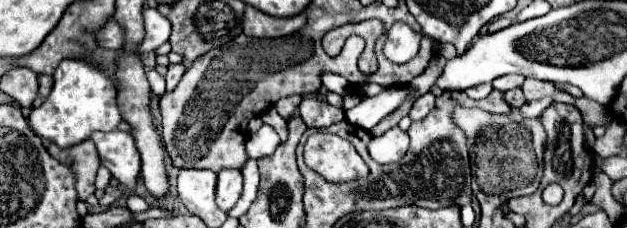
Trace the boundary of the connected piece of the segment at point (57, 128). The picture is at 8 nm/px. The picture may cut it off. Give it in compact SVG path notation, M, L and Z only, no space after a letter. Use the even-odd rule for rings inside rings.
M65 59L55 69L53 79L51 95L29 115L29 125L39 137L65 149L89 139L93 131L113 131L123 121L115 99L115 85L103 71L81 59Z

